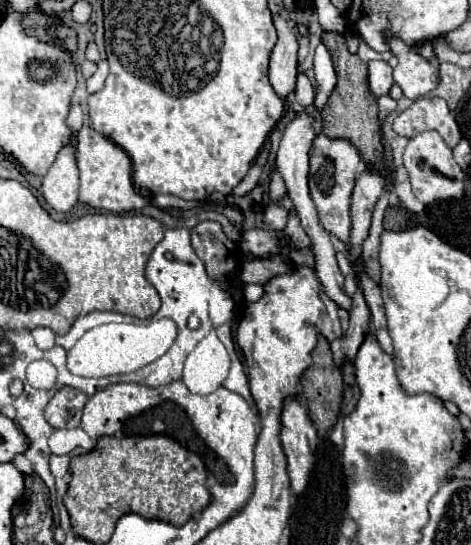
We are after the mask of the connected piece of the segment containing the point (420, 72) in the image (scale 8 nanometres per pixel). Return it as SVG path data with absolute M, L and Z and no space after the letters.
M401 39L391 41L391 53L399 59L393 71L395 83L401 87L407 99L419 99L431 93L439 83L437 65L429 63L425 57L415 53L413 47L405 45Z

